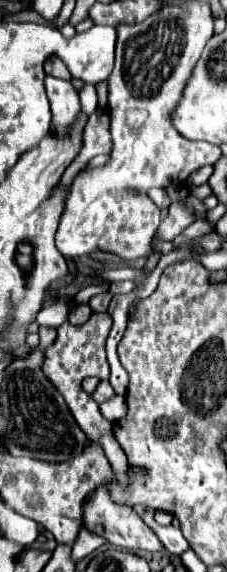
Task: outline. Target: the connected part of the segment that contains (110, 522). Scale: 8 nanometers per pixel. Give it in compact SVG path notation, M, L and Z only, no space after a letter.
M99 488L91 494L91 510L83 510L83 526L91 528L91 532L97 532L105 536L113 546L125 548L125 550L147 550L147 552L159 552L163 548L157 534L139 518L139 514L129 506L117 506L109 500L109 492L105 488Z

